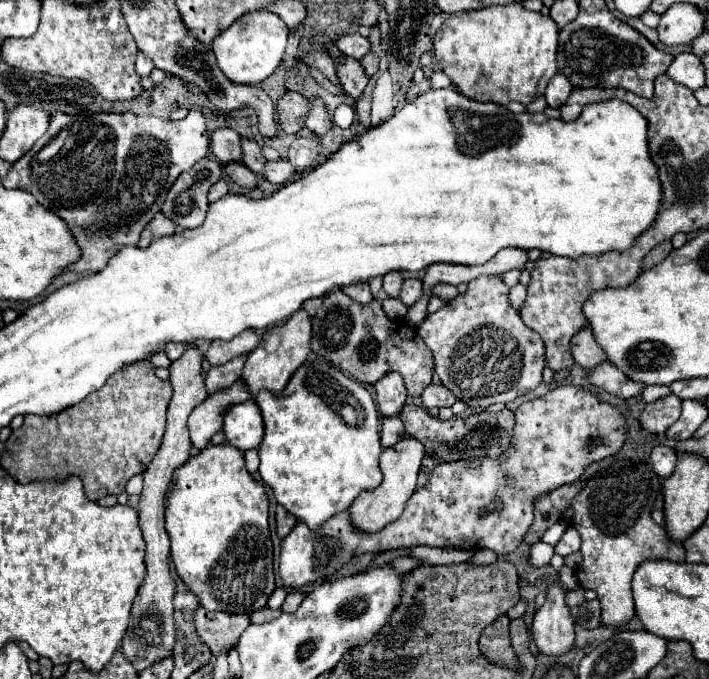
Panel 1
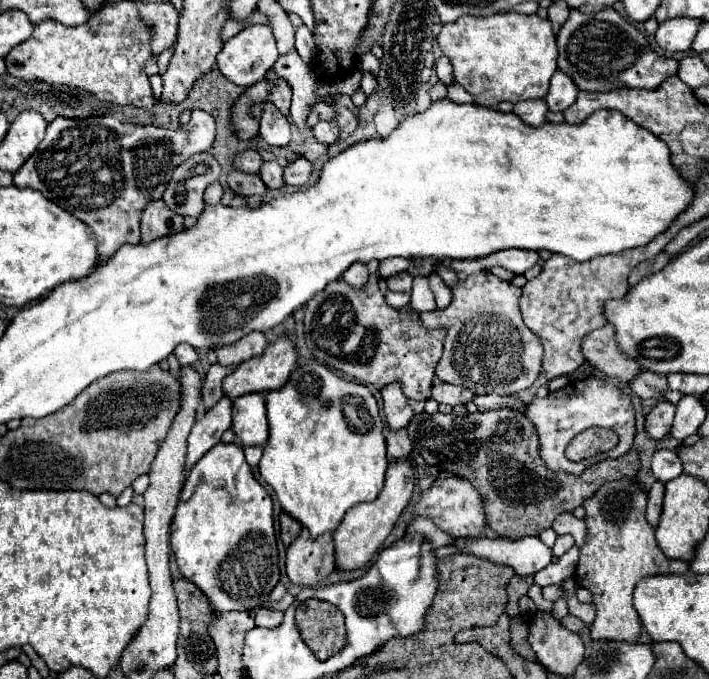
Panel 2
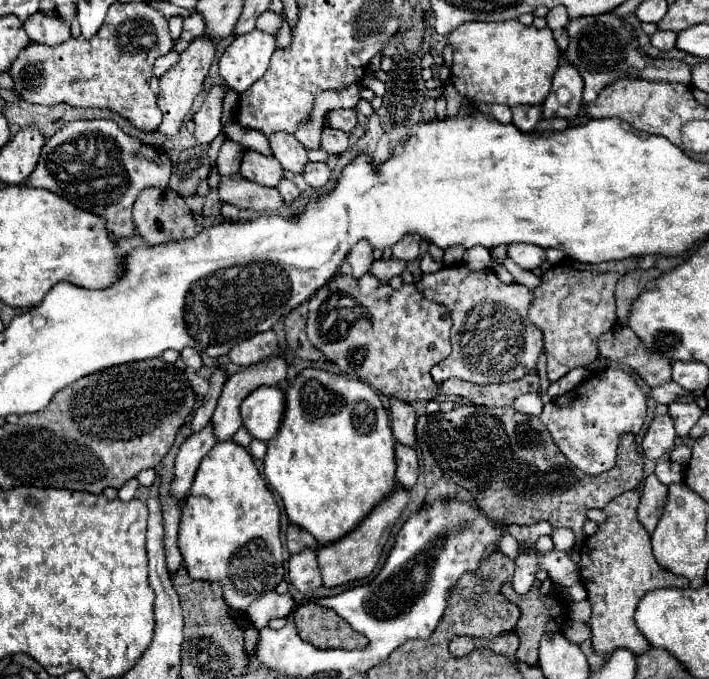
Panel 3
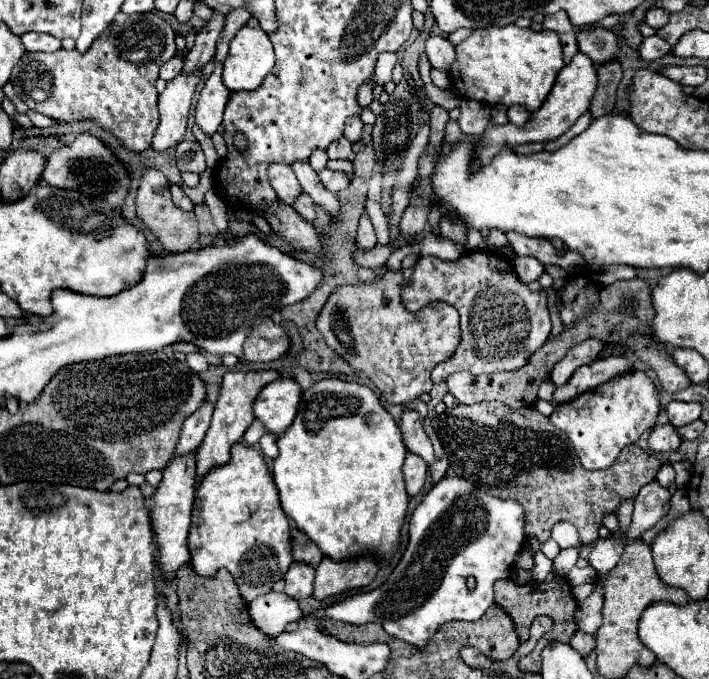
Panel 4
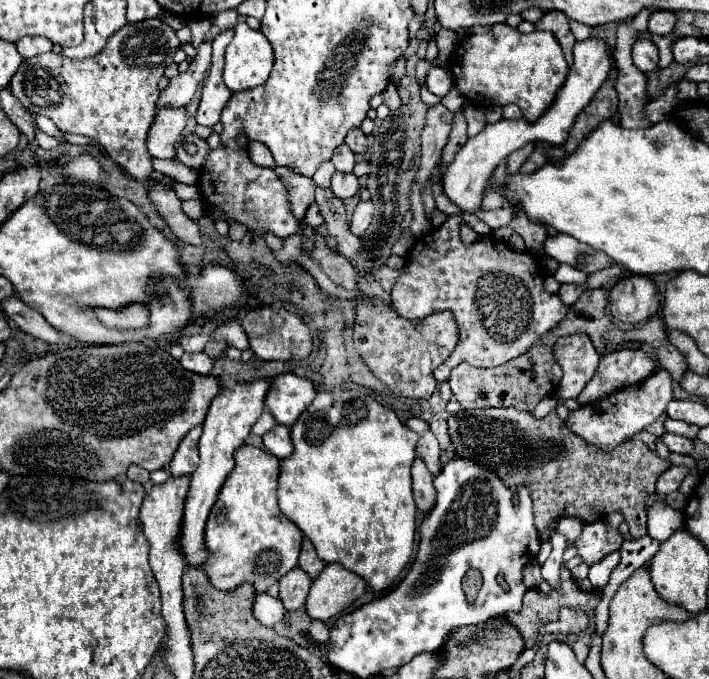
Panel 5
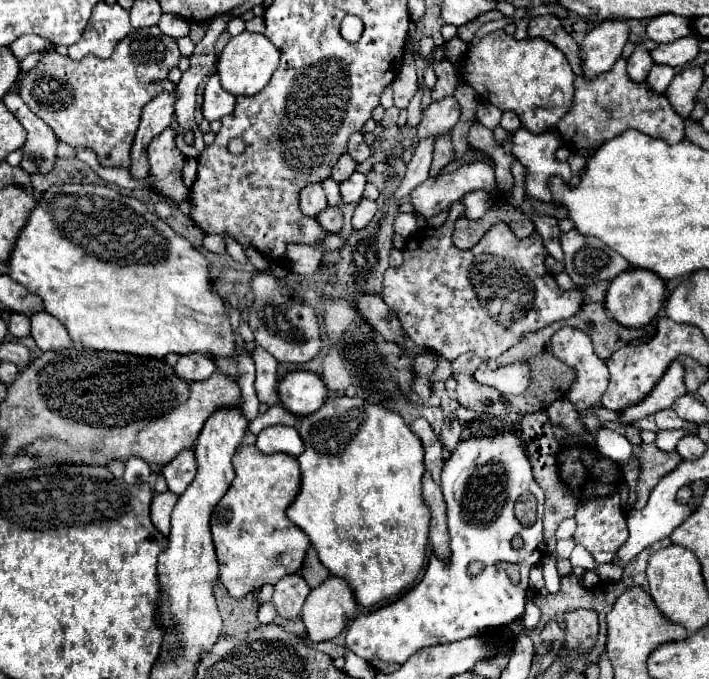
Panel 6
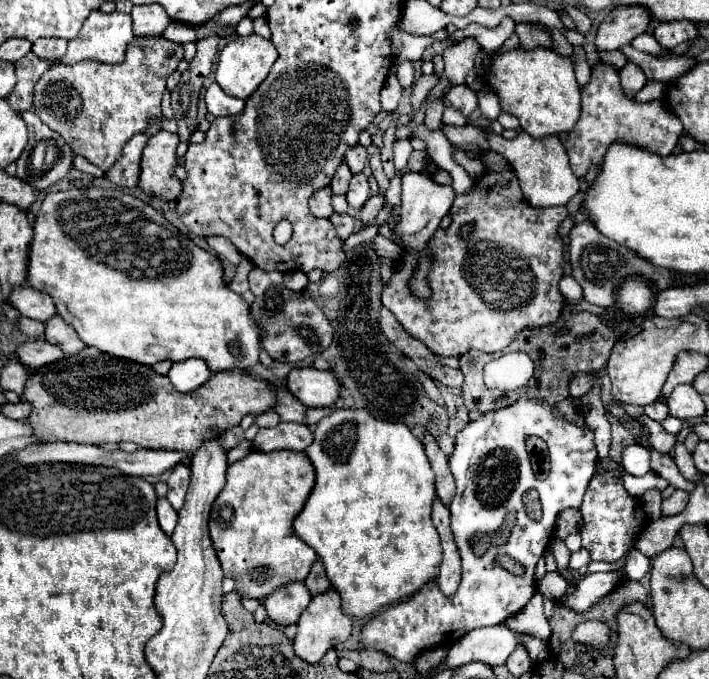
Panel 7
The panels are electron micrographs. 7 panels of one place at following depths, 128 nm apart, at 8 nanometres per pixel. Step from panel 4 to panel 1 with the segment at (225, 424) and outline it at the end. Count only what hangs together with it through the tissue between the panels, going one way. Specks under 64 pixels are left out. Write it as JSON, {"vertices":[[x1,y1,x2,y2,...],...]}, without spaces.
{"vertices":[[300,308,286,322,268,330,262,336,260,344,248,354,244,372,240,376,246,380,250,394,256,396,258,390,262,390,262,388,266,388,270,392,280,392,288,384,288,380,296,372,296,368,300,368,308,360,308,356,312,352,310,344,312,344,312,316,304,308]]}

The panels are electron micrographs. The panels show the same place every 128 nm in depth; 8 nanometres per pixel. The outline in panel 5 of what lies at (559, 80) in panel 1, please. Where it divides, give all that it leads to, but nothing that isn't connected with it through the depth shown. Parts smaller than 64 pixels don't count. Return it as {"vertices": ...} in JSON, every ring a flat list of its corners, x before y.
{"vertices":[[590,38,584,42,576,42,574,46,574,64,566,76,566,82,558,90,552,106,536,120,536,122,524,122,524,120,500,120,496,124,486,124,486,128,474,136,468,138,468,142,460,148,456,154,452,166,446,170,442,186,446,196,462,208,462,212,476,214,476,210,482,204,484,188,496,166,506,160,514,150,536,144,536,142,548,142,554,146,560,146,566,142,568,132,576,120,576,116,588,106,588,102,594,98,594,94,600,90,602,82,606,80,610,72,610,50,604,40]]}

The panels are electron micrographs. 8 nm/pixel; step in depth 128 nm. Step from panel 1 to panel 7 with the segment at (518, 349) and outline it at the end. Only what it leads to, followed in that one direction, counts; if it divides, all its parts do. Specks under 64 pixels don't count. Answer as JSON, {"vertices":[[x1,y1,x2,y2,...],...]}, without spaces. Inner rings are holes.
{"vertices":[[508,170,502,176,482,176,482,180,476,182,476,192,468,192,468,196,456,196,450,208,450,228,444,234,434,234,428,242,428,286,432,290,430,298,418,298,410,288,412,274,416,272,416,266,420,262,420,254,408,250,394,264,394,272,384,284,384,306,392,314,396,314,396,320,400,320,400,324,410,336,424,342,440,358,462,356,472,348,480,352,500,352,524,328,540,328,554,324,564,310,566,298,558,290,558,280,562,278,564,252,557,229,566,217,554,216,554,210,532,208,518,188,514,170],[466,222,472,222,476,228,470,238,460,238,458,230]]}

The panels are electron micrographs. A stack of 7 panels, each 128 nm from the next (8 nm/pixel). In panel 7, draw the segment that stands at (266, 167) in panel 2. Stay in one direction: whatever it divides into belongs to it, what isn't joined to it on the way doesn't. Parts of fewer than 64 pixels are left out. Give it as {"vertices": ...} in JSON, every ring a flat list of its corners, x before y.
{"vertices":[[332,214,330,222,334,224,334,230,342,240,346,240,354,232,354,220,350,214]]}

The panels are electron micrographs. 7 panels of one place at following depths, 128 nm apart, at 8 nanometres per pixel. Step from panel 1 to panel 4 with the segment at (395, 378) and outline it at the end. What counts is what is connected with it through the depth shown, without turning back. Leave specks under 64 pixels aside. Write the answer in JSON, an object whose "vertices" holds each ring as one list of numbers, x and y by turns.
{"vertices":[[404,410,402,418,400,418,400,432,404,438,404,444,410,452,422,456,428,464,434,460,434,452,432,452,432,444,428,440,428,436,424,434,424,428,420,424,420,416,416,410]]}

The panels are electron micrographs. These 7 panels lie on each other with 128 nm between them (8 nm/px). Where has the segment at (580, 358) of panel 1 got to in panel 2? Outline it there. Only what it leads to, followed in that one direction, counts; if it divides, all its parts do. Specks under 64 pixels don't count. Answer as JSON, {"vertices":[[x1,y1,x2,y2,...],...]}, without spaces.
{"vertices":[[608,324,584,336,582,354,584,360,598,368,604,376,618,382,628,382,632,376,636,376,636,372,642,372,638,364,632,364,632,360,628,360,620,348,616,348,614,332]]}

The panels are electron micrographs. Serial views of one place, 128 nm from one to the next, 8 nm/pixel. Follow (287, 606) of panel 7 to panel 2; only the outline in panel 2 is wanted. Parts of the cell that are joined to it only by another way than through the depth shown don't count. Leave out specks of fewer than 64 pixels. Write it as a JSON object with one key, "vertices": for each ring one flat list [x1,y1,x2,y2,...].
{"vertices":[[302,528,298,538,286,550,286,574,292,584,314,586,320,584,336,566,336,552,332,532,310,538]]}

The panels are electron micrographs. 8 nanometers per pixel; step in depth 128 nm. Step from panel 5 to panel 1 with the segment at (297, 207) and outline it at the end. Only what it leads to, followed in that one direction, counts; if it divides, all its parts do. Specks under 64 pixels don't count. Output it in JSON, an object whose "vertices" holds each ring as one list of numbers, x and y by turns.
{"vertices":[[218,128,210,134,210,152,220,164,240,160,240,136,230,128]]}

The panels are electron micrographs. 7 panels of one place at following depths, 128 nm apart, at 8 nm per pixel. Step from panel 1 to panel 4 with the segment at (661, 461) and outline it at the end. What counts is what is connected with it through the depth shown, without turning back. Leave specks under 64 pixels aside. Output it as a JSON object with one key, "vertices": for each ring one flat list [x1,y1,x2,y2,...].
{"vertices":[[662,464,660,470,658,470,656,480,658,480,658,484,664,486,664,488,672,486,672,484,674,484,674,468,672,468,670,464]]}

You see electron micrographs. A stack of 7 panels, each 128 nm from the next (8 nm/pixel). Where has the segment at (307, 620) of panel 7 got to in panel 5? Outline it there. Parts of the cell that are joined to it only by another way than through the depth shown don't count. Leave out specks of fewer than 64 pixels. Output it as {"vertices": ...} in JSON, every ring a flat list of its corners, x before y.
{"vertices":[[326,564,320,576,312,582,306,612,316,620,330,620,350,606,368,588,368,582,340,564]]}

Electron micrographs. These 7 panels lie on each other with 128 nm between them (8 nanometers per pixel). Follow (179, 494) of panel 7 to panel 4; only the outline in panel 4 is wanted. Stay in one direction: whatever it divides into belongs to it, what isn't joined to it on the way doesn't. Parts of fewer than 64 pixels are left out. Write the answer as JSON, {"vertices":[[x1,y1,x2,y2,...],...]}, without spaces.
{"vertices":[[206,400,190,418,186,418,186,422,182,426,180,442,176,446,176,454,194,452,202,444,202,440,206,436,206,430,210,426,212,410,214,410,214,404,210,400]]}

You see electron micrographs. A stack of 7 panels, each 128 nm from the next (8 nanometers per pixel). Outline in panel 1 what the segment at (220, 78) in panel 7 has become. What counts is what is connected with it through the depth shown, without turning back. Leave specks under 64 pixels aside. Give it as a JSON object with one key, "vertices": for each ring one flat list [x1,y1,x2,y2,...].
{"vertices":[[254,10,240,16,230,28,220,32,212,42,212,52,216,54,220,70,234,84,260,84,270,78,284,56,288,42,288,28,284,20,268,10]]}

